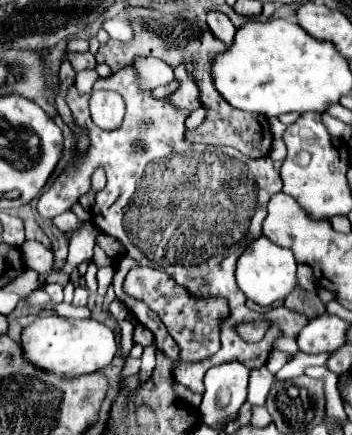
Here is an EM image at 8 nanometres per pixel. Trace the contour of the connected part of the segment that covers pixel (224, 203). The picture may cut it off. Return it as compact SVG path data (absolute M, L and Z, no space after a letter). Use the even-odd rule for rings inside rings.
M130 66L114 72L108 78L98 78L94 90L114 90L126 102L126 116L118 130L106 132L98 128L90 120L88 100L90 94L78 94L72 86L66 102L78 122L80 128L88 128L92 146L78 164L70 164L64 174L46 190L36 210L42 218L54 218L71 209L75 203L75 194L80 190L90 190L90 176L98 166L104 166L108 184L104 190L96 192L96 204L92 208L92 220L100 232L118 238L126 252L116 262L114 274L114 290L116 298L124 302L132 314L146 328L152 330L158 350L164 350L172 362L176 362L174 378L178 384L186 386L190 392L204 394L204 374L208 368L238 360L250 368L262 368L268 360L268 354L274 350L274 342L280 336L292 336L306 326L308 318L288 312L284 306L272 308L268 312L270 328L264 338L256 344L246 342L238 336L236 326L242 322L264 320L264 314L258 314L246 308L244 292L238 290L234 270L238 254L248 248L248 244L262 236L262 220L266 218L266 210L256 210L256 186L264 182L264 174L268 174L268 200L272 194L282 192L280 172L274 168L270 158L244 158L234 148L224 146L200 146L184 142L184 126L182 122L190 116L188 110L174 108L166 98L154 98L150 90L140 90L136 86L136 70ZM136 142L142 142L142 150L136 148ZM230 218L230 220L224 220ZM188 250L188 254L184 254ZM132 266L152 266L172 274L172 278L190 288L196 296L222 296L230 302L230 318L221 324L221 348L214 356L202 362L184 362L180 358L180 348L168 330L160 330L160 318L138 300L130 298L122 290L122 280L126 278Z

